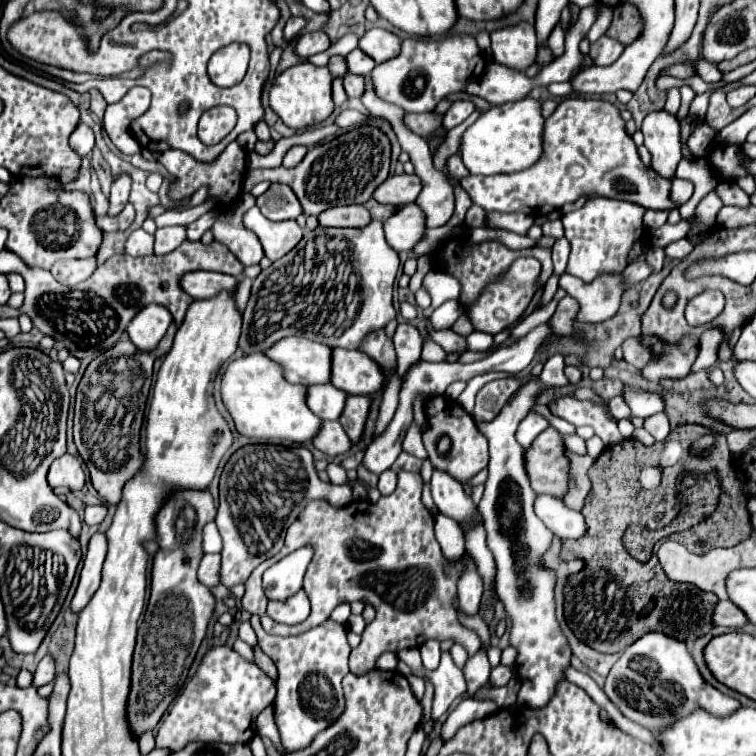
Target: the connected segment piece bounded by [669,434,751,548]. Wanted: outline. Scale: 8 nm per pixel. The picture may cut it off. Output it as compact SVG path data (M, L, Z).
M717 434L717 438L715 438L715 456L713 458L719 458L719 466L723 466L723 476L719 476L721 490L723 490L721 496L719 496L719 506L703 522L695 524L693 528L689 528L685 532L677 532L677 534L669 536L673 540L685 544L687 548L695 548L695 542L717 542L717 546L721 546L721 544L733 546L731 542L743 542L751 534L751 516L747 512L747 500L745 500L745 494L741 492L741 484L737 482L737 478L733 474L731 456L729 456L727 442L725 442L723 434Z

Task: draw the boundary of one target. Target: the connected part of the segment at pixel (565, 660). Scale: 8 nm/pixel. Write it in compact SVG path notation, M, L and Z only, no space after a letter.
M551 356L545 362L541 374L533 382L525 384L515 394L515 398L503 406L501 414L493 422L479 426L479 430L489 440L489 476L485 482L485 494L479 504L479 512L485 520L487 546L493 552L497 564L497 594L505 604L505 610L513 624L511 646L519 650L515 670L523 684L517 695L517 703L531 708L541 708L551 700L557 682L563 680L563 670L569 666L571 650L555 620L555 574L539 566L539 556L549 548L553 534L533 512L537 494L531 492L525 472L523 448L515 440L515 430L545 390L569 384L563 368L563 356Z

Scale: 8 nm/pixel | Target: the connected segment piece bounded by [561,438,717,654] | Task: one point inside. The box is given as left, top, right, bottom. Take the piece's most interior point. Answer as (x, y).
(603, 604)

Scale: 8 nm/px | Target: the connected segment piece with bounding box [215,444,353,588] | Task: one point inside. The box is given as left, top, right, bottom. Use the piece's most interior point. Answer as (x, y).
(267, 483)

